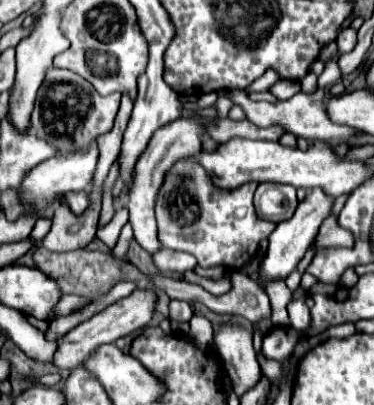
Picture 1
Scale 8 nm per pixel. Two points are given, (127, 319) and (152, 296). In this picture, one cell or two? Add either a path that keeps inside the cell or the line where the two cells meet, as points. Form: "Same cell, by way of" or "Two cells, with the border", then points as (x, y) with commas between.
Same cell, by way of (138, 310)

